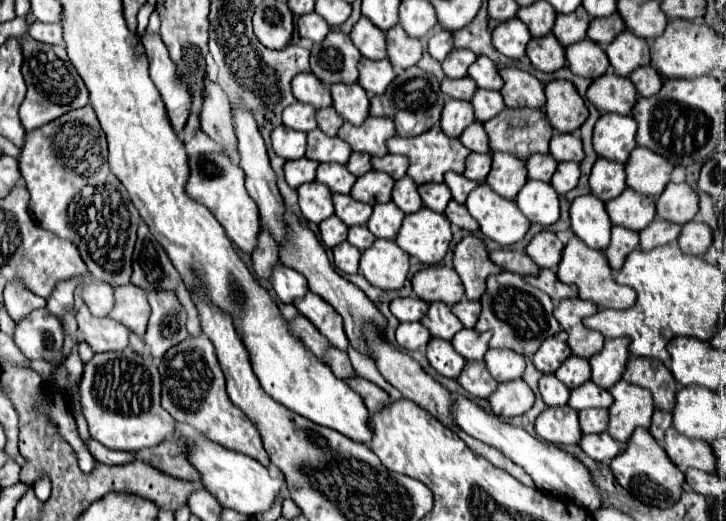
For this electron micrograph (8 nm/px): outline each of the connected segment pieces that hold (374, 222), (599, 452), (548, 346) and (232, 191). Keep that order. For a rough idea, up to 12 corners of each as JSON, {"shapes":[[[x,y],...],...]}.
{"shapes":[[[376,205],[368,229],[380,239],[396,239],[404,213]],[[608,433],[582,435],[582,451],[610,463],[622,445]],[[548,337],[532,357],[538,371],[552,375],[570,355],[566,341]],[[222,153],[190,157],[186,193],[252,253],[258,209]]]}

